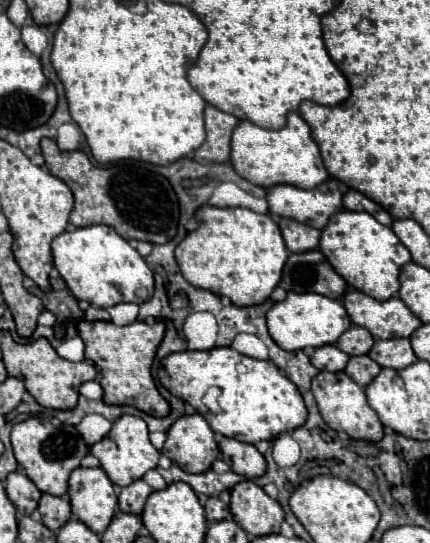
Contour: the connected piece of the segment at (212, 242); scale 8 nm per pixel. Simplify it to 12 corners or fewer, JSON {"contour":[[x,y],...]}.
{"contour":[[199,207],[183,277],[239,307],[269,299],[289,257],[277,223]]}

